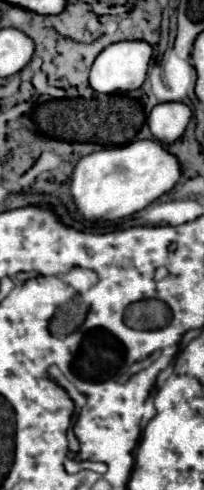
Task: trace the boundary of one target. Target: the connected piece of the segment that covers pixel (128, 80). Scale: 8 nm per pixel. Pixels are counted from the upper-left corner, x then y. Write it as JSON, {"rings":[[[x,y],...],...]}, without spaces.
{"rings":[[[120,41],[106,47],[90,71],[90,87],[98,93],[136,91],[144,83],[152,47],[146,41]]]}

